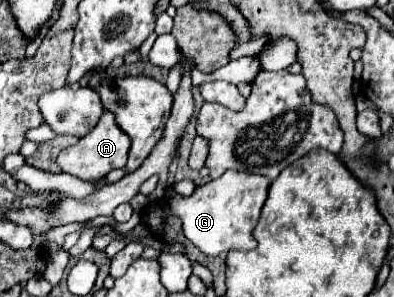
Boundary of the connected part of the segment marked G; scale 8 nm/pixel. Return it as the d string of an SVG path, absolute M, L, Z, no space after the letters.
M225 171L219 179L209 181L203 187L197 187L197 191L191 197L181 197L171 191L169 201L175 215L179 215L179 219L183 221L185 237L201 253L215 257L231 249L239 249L239 251L255 249L255 239L251 231L255 229L261 207L267 199L269 185L271 181L263 175Z

